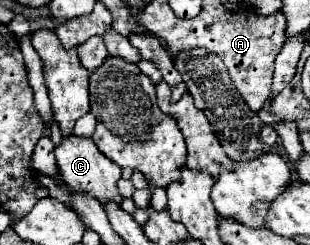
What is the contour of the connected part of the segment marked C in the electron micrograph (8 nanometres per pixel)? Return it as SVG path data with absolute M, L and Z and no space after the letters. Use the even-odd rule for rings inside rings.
M70 135L66 139L62 139L62 145L56 147L56 161L58 161L58 171L60 171L60 179L76 193L92 193L92 197L96 197L102 205L106 201L114 201L116 205L122 205L122 195L116 189L116 183L120 179L120 167L114 161L108 161L108 157L104 157L92 139L84 139L84 137L76 137Z

